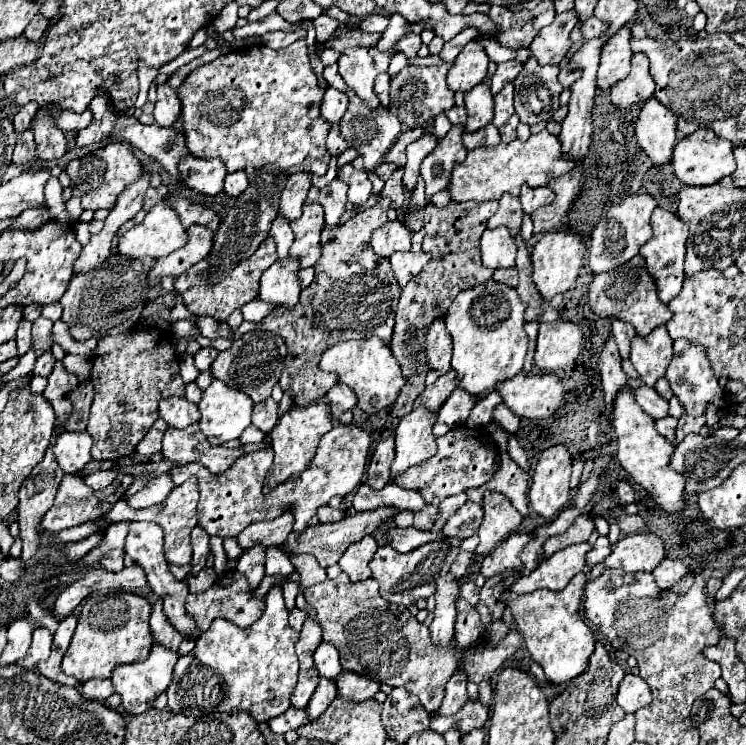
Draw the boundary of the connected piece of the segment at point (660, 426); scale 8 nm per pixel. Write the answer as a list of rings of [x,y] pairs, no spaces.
[[[664,417],[664,419],[658,419],[658,421],[656,421],[656,431],[658,431],[662,437],[666,437],[668,441],[674,441],[676,423],[678,423],[678,419],[674,419],[674,417]]]

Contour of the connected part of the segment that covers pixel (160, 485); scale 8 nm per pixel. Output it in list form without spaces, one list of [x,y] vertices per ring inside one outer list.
[[[160,475],[156,479],[152,479],[144,489],[140,489],[136,495],[132,495],[130,499],[126,499],[126,503],[132,509],[142,509],[152,507],[152,505],[160,505],[164,503],[164,499],[168,497],[168,493],[172,491],[174,483],[170,475]]]

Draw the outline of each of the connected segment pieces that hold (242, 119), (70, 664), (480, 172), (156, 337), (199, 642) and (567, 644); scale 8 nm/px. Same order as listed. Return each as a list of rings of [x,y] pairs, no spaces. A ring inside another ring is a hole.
[[[304,37],[280,51],[260,43],[230,51],[228,55],[220,55],[212,63],[194,69],[178,87],[178,97],[182,101],[186,147],[194,157],[220,157],[230,173],[246,169],[248,163],[254,167],[278,163],[278,169],[282,169],[286,175],[324,175],[328,169],[330,155],[326,153],[326,135],[330,133],[330,127],[320,117],[324,89],[318,85]]]
[[[116,591],[116,599],[112,597],[104,601],[88,597],[82,603],[72,643],[62,659],[62,671],[84,683],[88,679],[110,677],[112,669],[118,665],[142,663],[148,657],[150,647],[154,643],[148,627],[150,611],[150,603],[134,593]]]
[[[546,129],[538,135],[531,135],[526,141],[516,138],[510,145],[496,145],[496,147],[478,147],[468,151],[468,157],[464,163],[456,165],[452,171],[452,181],[448,185],[452,193],[452,201],[488,201],[488,199],[500,199],[500,195],[506,191],[510,195],[520,193],[520,185],[528,183],[530,187],[544,187],[548,181],[556,175],[572,171],[574,163],[560,156],[561,144],[558,136]]]
[[[136,327],[118,337],[102,337],[92,359],[94,403],[86,431],[92,435],[94,459],[118,459],[130,455],[136,443],[148,433],[158,417],[158,401],[170,395],[184,395],[184,381],[178,373],[178,357],[172,343],[156,329]]]
[[[272,587],[266,593],[266,609],[262,617],[248,629],[240,629],[230,621],[214,619],[208,631],[204,631],[196,639],[196,647],[178,659],[174,667],[172,683],[166,689],[168,695],[168,707],[176,713],[184,715],[202,715],[202,713],[234,713],[234,711],[246,711],[252,715],[256,723],[270,721],[276,715],[282,715],[290,707],[290,695],[296,687],[298,677],[298,659],[294,653],[294,645],[298,641],[298,633],[288,623],[288,609],[282,599],[282,589]]]
[[[578,573],[572,577],[564,591],[532,591],[526,595],[512,595],[506,599],[506,605],[512,611],[514,625],[522,635],[528,653],[532,659],[544,669],[546,679],[554,685],[570,683],[574,677],[586,671],[588,659],[594,651],[594,631],[586,625],[582,617],[582,595],[586,587],[586,573]]]

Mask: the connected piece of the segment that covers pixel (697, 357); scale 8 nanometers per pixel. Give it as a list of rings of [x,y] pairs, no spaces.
[[[692,345],[682,355],[674,355],[668,365],[666,379],[690,415],[702,415],[706,411],[706,403],[710,401],[714,401],[716,407],[728,407],[704,349],[698,345]]]

